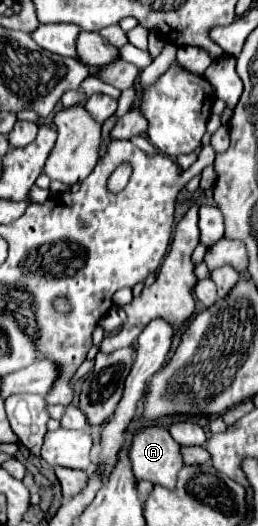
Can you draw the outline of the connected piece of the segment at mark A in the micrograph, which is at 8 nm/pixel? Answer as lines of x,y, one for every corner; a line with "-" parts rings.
161,425
143,427
133,435
129,459
137,479
147,479
167,489
175,487
177,471
183,467
179,443

